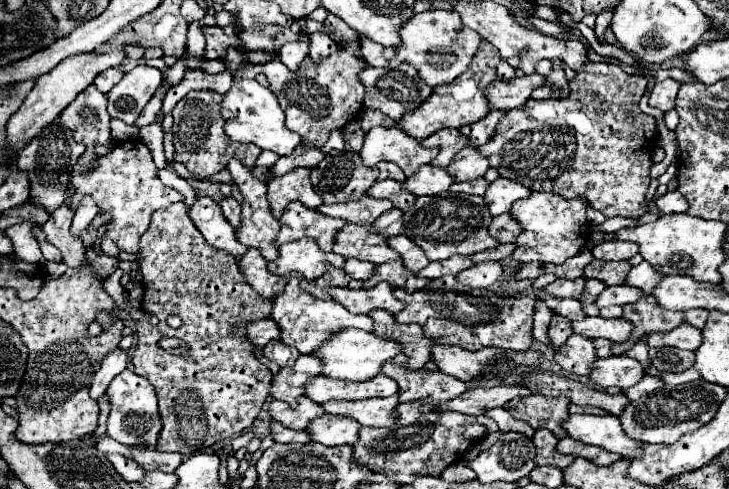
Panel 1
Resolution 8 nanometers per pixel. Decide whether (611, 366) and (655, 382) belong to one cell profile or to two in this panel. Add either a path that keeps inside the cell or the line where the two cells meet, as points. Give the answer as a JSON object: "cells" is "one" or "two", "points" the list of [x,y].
{"cells":"two","points":[[626,392],[629,388],[632,388],[634,387],[634,385],[637,385],[647,374]]}

